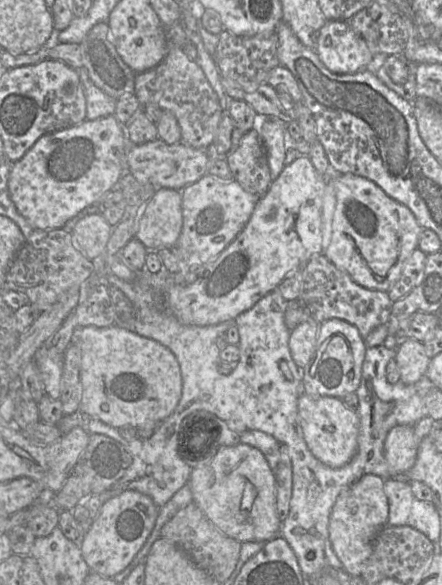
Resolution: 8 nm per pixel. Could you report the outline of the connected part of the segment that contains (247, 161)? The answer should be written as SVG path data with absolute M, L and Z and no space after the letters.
M256 129L245 132L237 149L226 156L233 179L244 190L262 197L269 189L272 179L267 153Z

